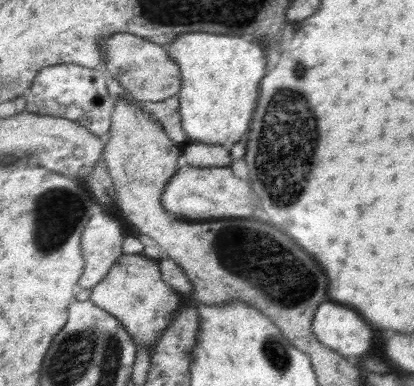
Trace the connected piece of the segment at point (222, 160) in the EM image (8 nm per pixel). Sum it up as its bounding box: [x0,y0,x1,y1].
[181,141,230,167]

